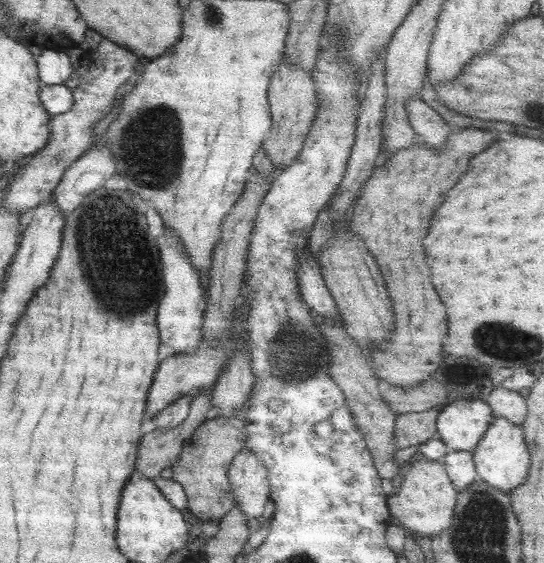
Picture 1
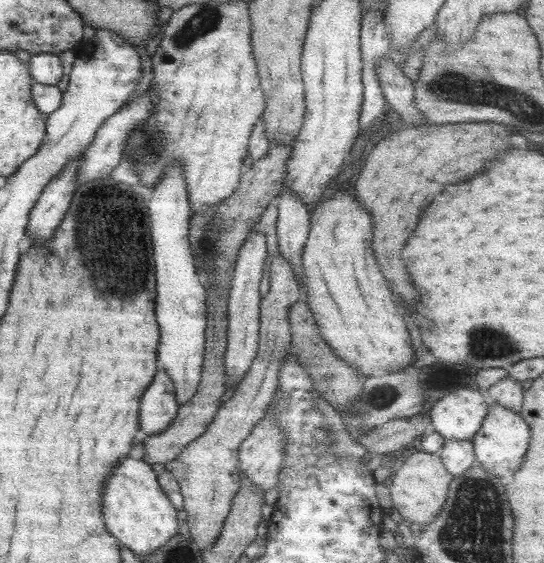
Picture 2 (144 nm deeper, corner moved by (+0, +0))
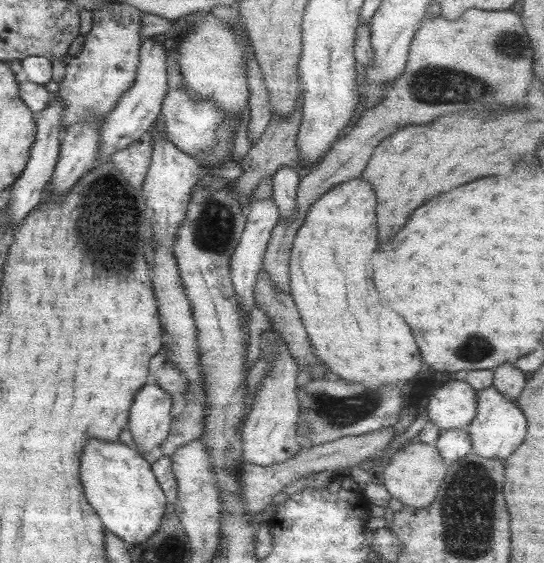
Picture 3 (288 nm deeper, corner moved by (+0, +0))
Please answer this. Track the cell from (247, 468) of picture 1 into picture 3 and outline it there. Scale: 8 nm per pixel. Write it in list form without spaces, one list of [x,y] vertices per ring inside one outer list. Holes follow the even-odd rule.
[[[279,344],[279,352],[275,354],[273,366],[267,372],[267,378],[263,378],[257,394],[255,394],[255,404],[251,406],[251,414],[247,414],[239,438],[241,438],[241,466],[251,464],[259,468],[271,468],[287,462],[293,458],[301,448],[299,440],[295,436],[297,430],[297,420],[299,420],[299,402],[297,402],[297,378],[299,370],[285,350],[285,344]]]

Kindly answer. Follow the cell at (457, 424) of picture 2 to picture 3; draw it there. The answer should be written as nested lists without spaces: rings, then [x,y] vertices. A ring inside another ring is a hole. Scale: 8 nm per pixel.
[[[463,378],[439,386],[427,402],[427,422],[417,434],[419,444],[433,446],[445,430],[465,430],[477,412],[477,390]]]

